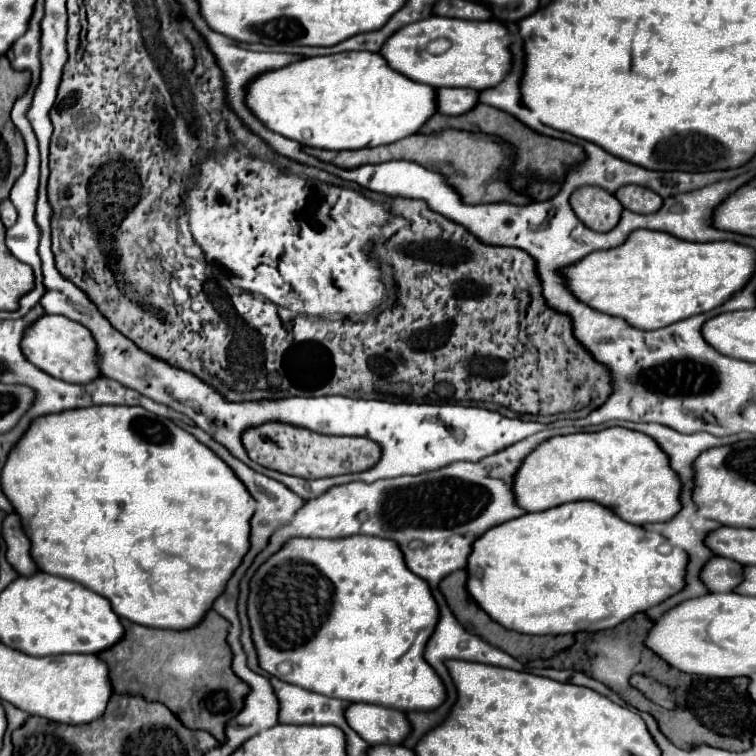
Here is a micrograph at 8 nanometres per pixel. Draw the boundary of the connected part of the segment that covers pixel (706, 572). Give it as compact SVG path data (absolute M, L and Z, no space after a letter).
M713 557L703 567L701 579L711 593L729 593L743 581L743 565L725 557Z

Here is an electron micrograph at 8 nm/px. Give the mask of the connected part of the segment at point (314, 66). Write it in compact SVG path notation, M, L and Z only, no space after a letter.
M337 53L337 55L327 55L327 57L307 57L297 61L295 65L287 65L283 69L275 69L271 73L263 73L259 75L255 81L251 81L251 89L247 89L247 105L251 105L251 109L255 109L255 115L269 127L275 129L279 135L283 137L291 137L303 145L309 147L319 147L319 149L363 149L363 147L376 147L379 145L389 145L395 141L401 141L409 135L415 135L427 119L431 119L437 111L435 111L435 87L425 85L425 83L417 83L411 81L409 77L393 71L387 61L383 59L381 53Z

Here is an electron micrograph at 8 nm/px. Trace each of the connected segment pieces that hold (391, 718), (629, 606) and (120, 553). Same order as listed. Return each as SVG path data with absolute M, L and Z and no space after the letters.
M351 705L345 717L369 745L401 745L411 733L411 723L403 711L381 705Z
M575 501L549 511L525 513L515 521L489 529L473 545L467 565L467 589L497 623L525 635L613 629L685 589L689 557L683 549L674 547L667 537L631 525L595 501Z
M99 405L91 409L71 409L67 413L39 417L39 421L31 423L31 429L27 429L27 437L23 437L23 441L19 441L19 445L9 453L7 463L1 471L1 485L7 499L11 499L13 507L23 519L23 529L33 543L31 555L41 571L85 585L87 589L107 597L119 617L145 627L183 631L199 625L203 621L201 617L205 617L205 613L213 607L215 597L225 591L227 581L233 577L235 569L241 565L245 553L251 547L249 521L255 515L257 501L249 495L243 481L223 459L219 459L211 449L199 443L191 433L165 417L153 415L143 407Z

